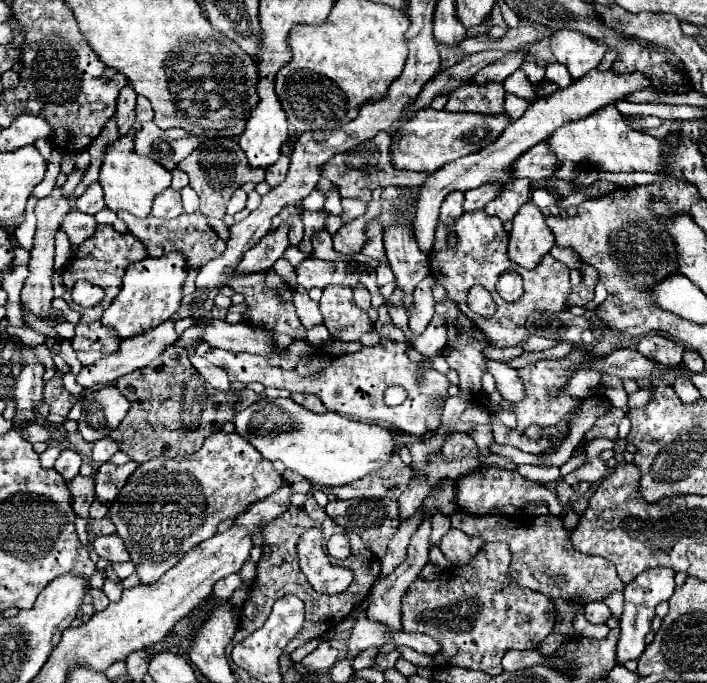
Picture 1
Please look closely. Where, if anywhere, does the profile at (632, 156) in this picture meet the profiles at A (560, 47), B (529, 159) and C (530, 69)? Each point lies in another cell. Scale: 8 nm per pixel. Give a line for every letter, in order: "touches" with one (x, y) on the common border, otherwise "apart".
A: apart
B: touches (552, 151)
C: apart

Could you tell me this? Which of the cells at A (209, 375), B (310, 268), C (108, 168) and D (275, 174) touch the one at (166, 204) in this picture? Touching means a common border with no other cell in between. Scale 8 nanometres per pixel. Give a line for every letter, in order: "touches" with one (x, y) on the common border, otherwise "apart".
A: apart
B: apart
C: touches (155, 198)
D: apart

